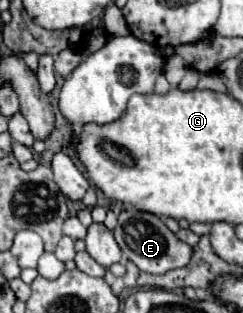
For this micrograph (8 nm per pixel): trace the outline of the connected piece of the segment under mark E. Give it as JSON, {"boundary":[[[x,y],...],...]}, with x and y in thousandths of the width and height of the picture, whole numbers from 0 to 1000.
{"boundary":[[[551,665],[502,671],[502,684],[486,690],[486,716],[469,728],[469,760],[477,760],[486,786],[502,792],[510,824],[543,831],[576,863],[617,869],[617,875],[675,875],[691,863],[749,856],[790,824],[790,792],[774,780],[741,773],[724,760],[724,748],[683,728],[667,696],[609,684],[609,677],[551,671]]]}

